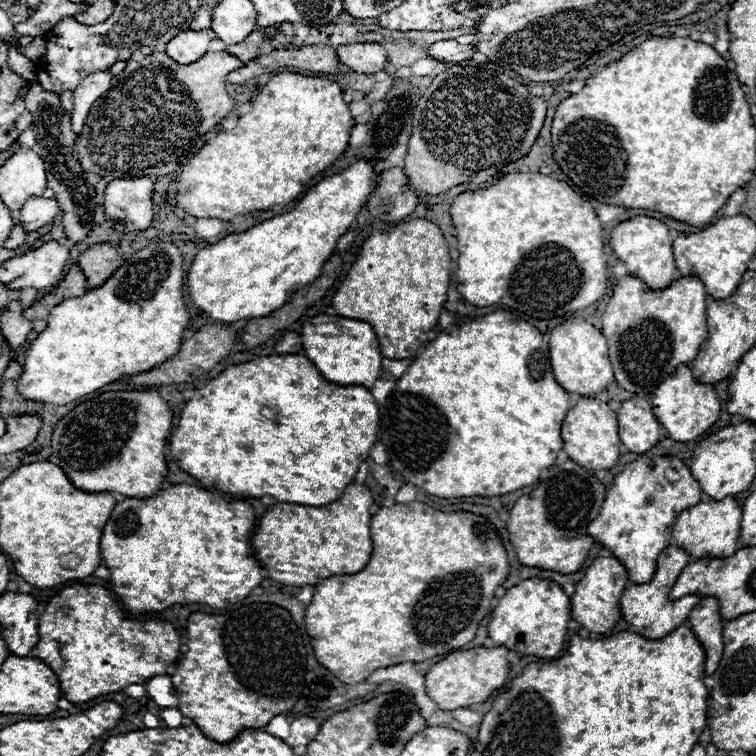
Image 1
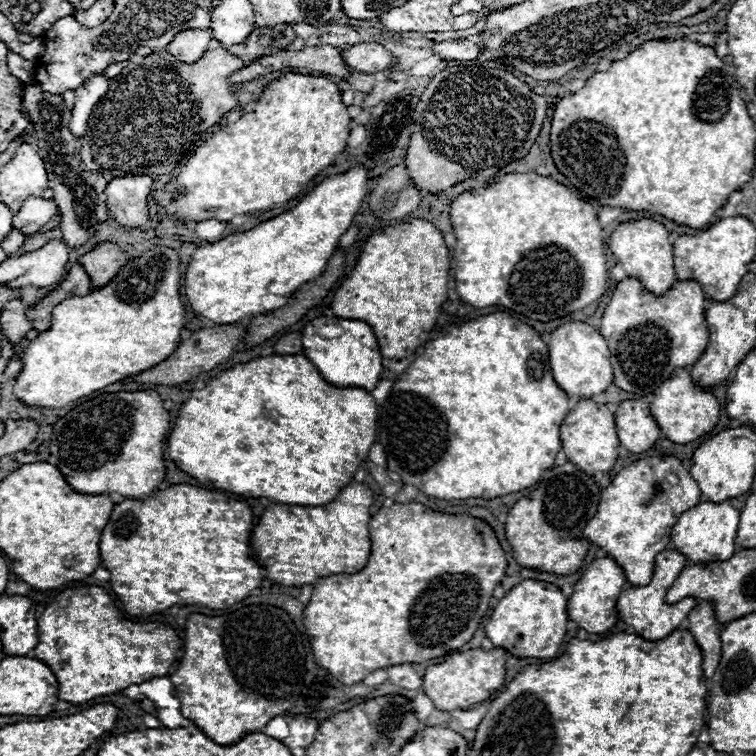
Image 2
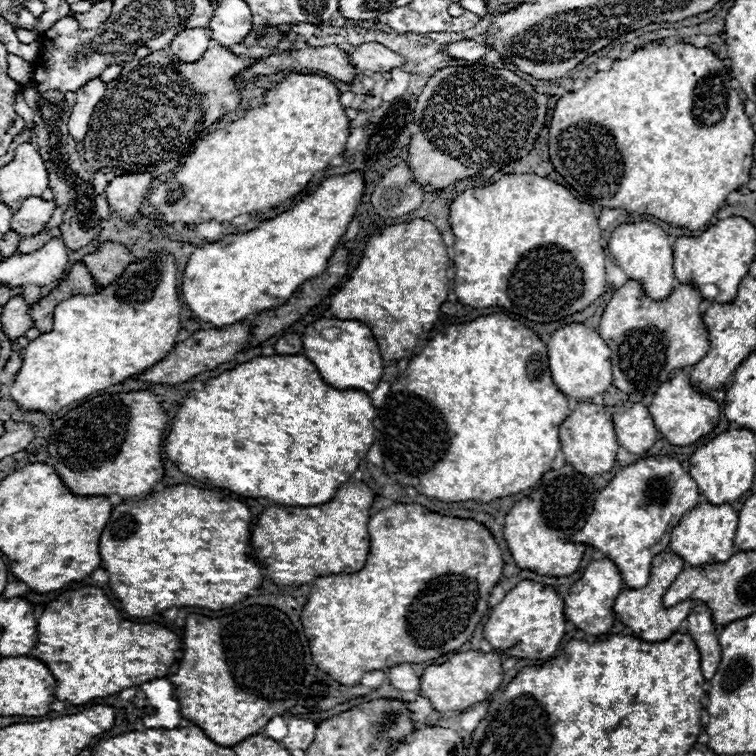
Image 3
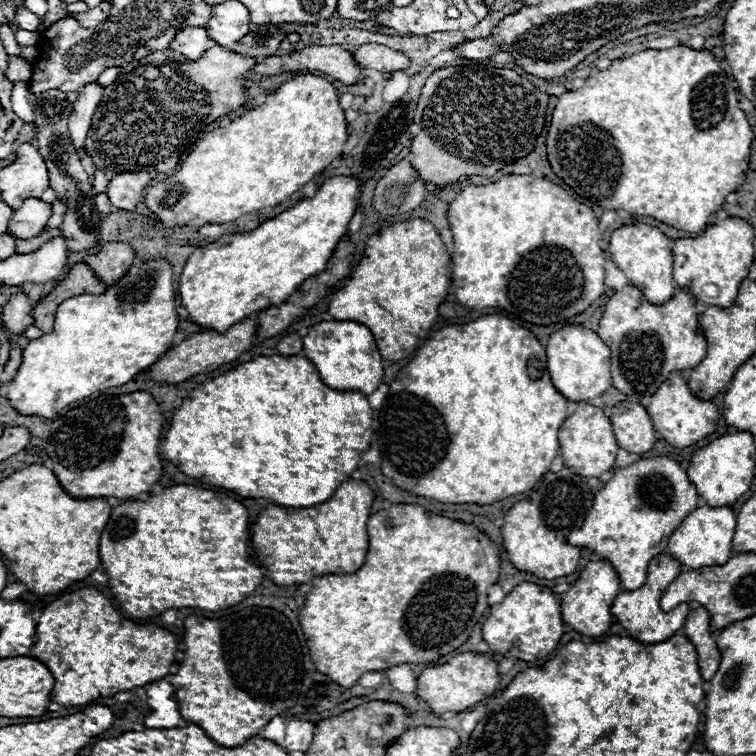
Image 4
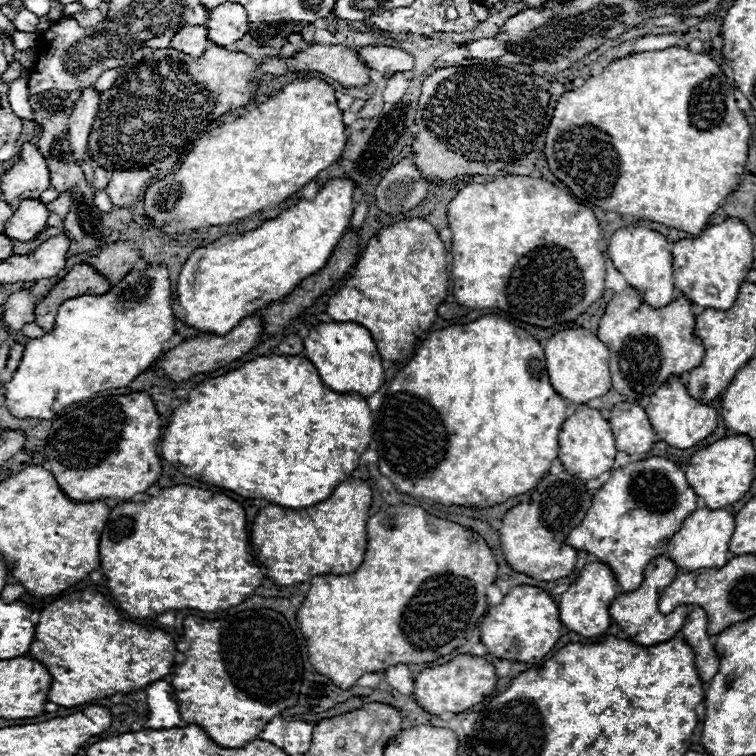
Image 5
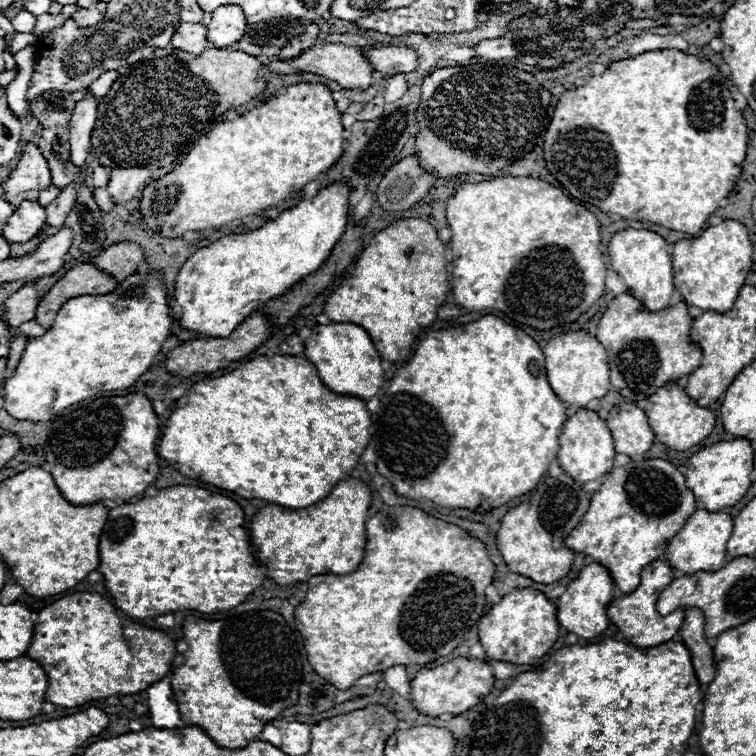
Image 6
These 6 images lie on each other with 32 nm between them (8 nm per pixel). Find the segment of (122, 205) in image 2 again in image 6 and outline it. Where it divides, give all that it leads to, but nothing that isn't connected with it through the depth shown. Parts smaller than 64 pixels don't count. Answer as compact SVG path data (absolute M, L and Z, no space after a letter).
M126 166L126 168L114 168L108 182L108 192L114 196L116 204L128 202L142 194L146 184L152 180L152 174L146 166Z

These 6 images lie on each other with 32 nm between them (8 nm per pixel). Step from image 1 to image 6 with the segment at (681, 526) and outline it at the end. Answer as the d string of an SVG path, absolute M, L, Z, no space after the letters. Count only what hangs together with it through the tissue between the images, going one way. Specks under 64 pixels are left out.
M696 510L694 516L686 522L686 526L670 540L664 558L670 562L674 574L694 574L694 572L716 572L726 564L726 544L732 536L732 516L726 512L706 512L706 510Z

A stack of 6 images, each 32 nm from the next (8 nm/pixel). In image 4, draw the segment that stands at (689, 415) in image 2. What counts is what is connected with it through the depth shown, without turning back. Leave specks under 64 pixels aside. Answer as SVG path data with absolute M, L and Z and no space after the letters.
M680 372L670 374L670 378L650 398L650 404L646 406L646 410L650 414L652 426L656 428L658 436L676 448L688 448L698 440L706 438L710 432L716 430L716 422L718 422L718 408L712 402L704 402L696 398L688 390L688 384L684 382Z

